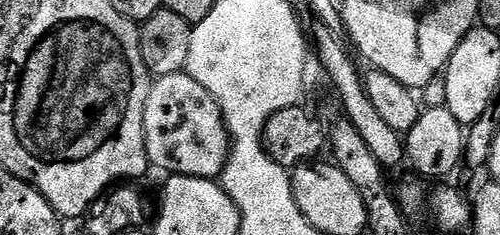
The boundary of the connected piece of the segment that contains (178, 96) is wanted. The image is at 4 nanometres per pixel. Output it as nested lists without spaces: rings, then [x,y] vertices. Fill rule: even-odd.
[[[186,71],[168,76],[158,77],[149,90],[149,98],[145,102],[145,146],[147,159],[152,165],[164,168],[164,173],[176,176],[192,176],[202,180],[215,180],[222,177],[227,159],[231,157],[231,135],[223,121],[217,102],[193,77]]]

